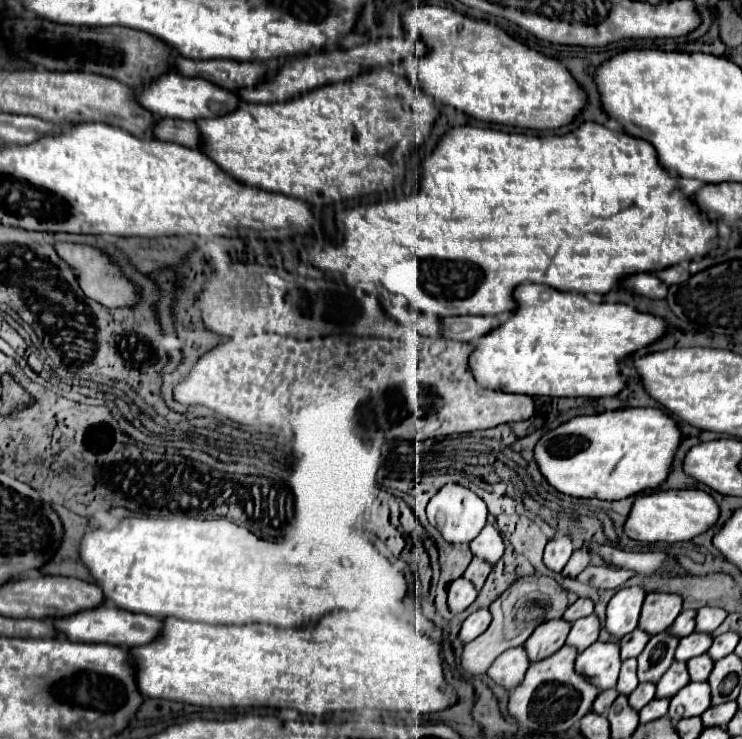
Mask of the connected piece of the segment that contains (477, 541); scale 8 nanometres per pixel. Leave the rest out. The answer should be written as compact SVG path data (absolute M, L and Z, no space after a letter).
M486 524L482 532L470 542L470 550L472 554L488 560L490 564L496 564L504 554L504 542L500 532L492 524Z

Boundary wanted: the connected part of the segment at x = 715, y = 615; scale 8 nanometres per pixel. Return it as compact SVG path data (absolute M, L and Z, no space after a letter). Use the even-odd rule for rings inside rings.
M700 608L696 616L696 630L712 634L726 618L726 610L722 608Z

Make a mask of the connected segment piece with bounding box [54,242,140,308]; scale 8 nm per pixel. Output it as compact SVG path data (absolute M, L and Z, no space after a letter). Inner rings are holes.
M56 242L58 256L64 258L64 262L78 274L78 284L82 286L82 292L88 298L94 298L96 302L102 302L102 306L126 306L134 308L140 302L138 286L132 284L118 264L112 262L112 258L104 252L100 252L94 246L88 244L74 244L74 242Z

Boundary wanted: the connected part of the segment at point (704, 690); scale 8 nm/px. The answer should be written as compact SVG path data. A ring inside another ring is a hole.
M690 682L688 686L684 686L670 702L670 720L678 722L680 718L692 718L692 716L700 716L710 708L710 684L708 682ZM682 706L684 714L678 716L676 708Z

